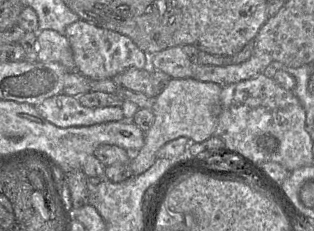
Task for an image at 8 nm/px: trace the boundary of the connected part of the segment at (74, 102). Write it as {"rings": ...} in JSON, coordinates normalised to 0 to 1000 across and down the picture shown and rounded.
{"rings":[[[204,403],[108,459],[137,511],[194,554],[398,519],[385,459],[283,468],[258,455],[242,420]]]}

